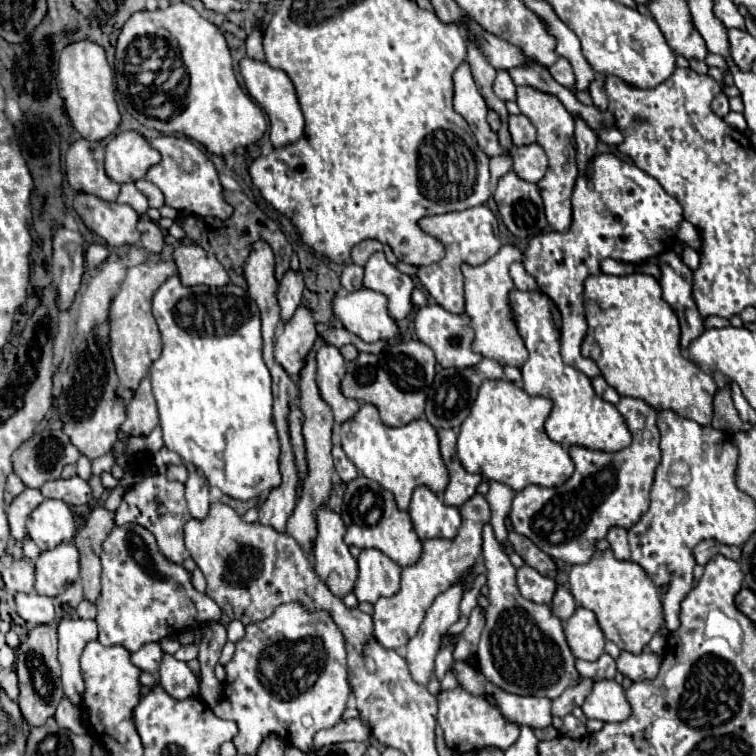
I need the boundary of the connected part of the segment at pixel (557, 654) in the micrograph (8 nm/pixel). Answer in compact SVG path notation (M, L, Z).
M492 524L484 526L482 556L488 578L486 586L490 590L490 606L486 608L486 626L476 654L480 672L490 684L502 688L504 692L542 696L551 700L560 696L566 688L575 686L580 680L580 674L574 668L574 654L562 632L562 622L552 614L550 606L540 606L520 596L516 588L516 568L496 540Z

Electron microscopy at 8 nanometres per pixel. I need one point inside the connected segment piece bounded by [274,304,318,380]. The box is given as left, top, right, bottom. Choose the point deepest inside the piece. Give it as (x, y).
(297, 335)

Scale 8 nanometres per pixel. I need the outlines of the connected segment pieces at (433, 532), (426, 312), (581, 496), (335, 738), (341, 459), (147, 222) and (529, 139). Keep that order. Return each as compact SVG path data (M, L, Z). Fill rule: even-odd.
M420 486L414 490L408 512L420 540L454 538L462 524L460 510L456 506L446 506L442 498L428 486Z
M426 304L416 312L414 328L416 328L416 336L420 338L420 342L432 348L436 362L442 368L468 368L468 366L476 366L482 360L480 354L472 352L474 332L466 314L452 314L440 308L438 304Z
M620 398L618 406L620 414L624 416L630 432L632 432L632 444L616 454L606 454L598 450L586 450L582 446L572 446L568 450L570 458L576 464L576 470L570 480L566 480L558 488L540 488L540 486L528 486L522 492L518 492L512 500L510 520L518 534L530 538L542 552L548 556L562 560L566 564L586 564L592 554L596 552L596 542L606 538L608 530L612 526L620 528L632 528L638 524L640 516L648 510L650 504L650 488L654 484L654 470L660 462L660 432L656 426L656 410L650 408L644 400L638 398Z
M350 718L344 722L338 722L334 728L326 728L324 732L316 732L314 740L312 740L312 748L310 752L314 752L316 748L324 748L336 742L346 742L346 740L366 740L370 736L370 730L362 724L360 718Z
M334 446L332 448L332 456L334 456L334 464L336 464L336 470L340 474L340 478L344 482L350 482L358 476L358 468L348 460L348 456L344 454L344 450L340 446Z
M142 216L138 222L138 232L142 234L142 246L150 252L160 252L164 246L164 234L162 228L152 222L148 216Z
M524 114L510 116L508 118L508 130L510 130L514 146L524 146L524 144L536 142L536 128L532 126L532 122Z

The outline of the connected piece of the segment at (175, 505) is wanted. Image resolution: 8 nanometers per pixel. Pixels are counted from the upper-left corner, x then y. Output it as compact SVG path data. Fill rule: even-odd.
M164 474L144 476L144 480L134 484L132 488L128 488L128 492L122 498L122 504L116 510L118 526L134 522L134 524L148 528L154 534L154 538L158 540L160 552L174 564L182 564L190 556L190 552L184 546L184 524L188 520L190 520L190 512L188 512L186 498L184 498L184 484L170 482L170 480L166 480Z

